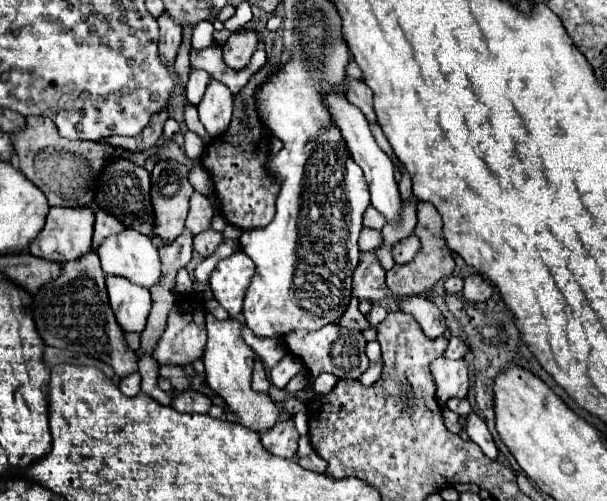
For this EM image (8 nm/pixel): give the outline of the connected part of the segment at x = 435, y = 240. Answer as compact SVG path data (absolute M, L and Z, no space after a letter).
M429 203L417 205L417 227L413 233L421 239L421 251L415 255L415 259L411 263L395 265L386 273L387 287L399 297L427 295L433 289L433 285L441 277L449 277L455 267L455 261L453 261L447 245L443 241L443 235L441 235L441 217L433 205L429 205Z

